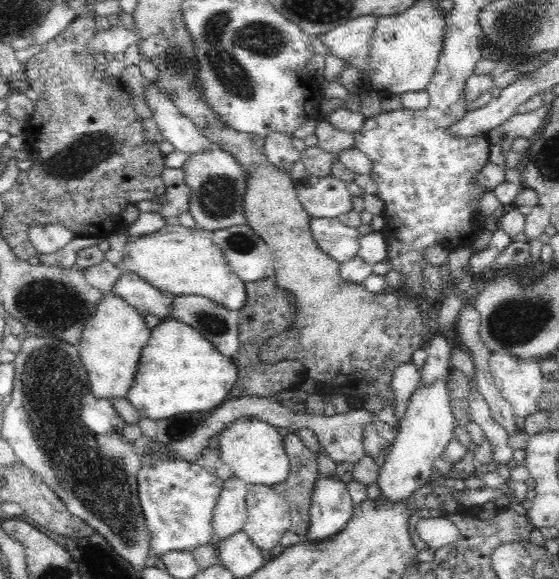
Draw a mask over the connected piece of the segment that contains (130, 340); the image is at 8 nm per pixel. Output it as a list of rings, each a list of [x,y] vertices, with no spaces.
[[[109,293],[95,308],[97,311],[85,323],[77,345],[80,360],[90,381],[90,390],[97,399],[126,398],[139,367],[142,349],[152,329],[147,327],[140,311],[121,296]]]

